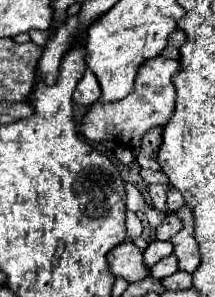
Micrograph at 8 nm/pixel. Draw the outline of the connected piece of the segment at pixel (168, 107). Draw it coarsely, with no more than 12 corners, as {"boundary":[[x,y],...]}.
{"boundary":[[148,59],[134,91],[96,103],[82,119],[88,141],[138,149],[174,113],[180,63]]}

